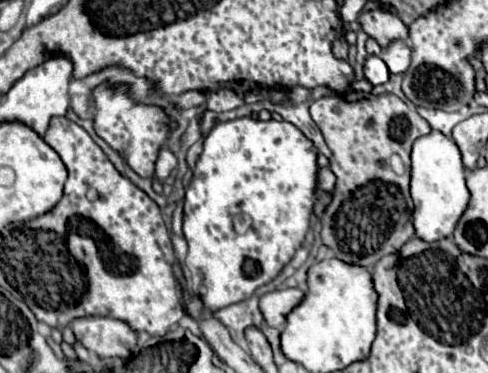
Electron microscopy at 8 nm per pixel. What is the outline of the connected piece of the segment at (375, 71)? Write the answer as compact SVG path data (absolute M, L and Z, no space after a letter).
M371 55L367 57L367 63L365 63L365 77L373 83L373 85L381 85L381 83L387 83L389 81L389 69L385 65L383 59Z

